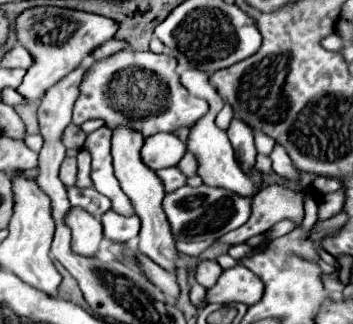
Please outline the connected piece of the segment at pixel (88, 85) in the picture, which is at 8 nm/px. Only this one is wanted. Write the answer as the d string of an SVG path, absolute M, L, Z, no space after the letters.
M120 50L104 60L96 60L86 70L74 104L72 122L82 126L86 120L100 118L108 128L126 126L148 138L158 132L192 128L206 112L208 102L192 94L188 96L188 90L180 84L176 74L176 58L170 54L154 54L150 50Z

